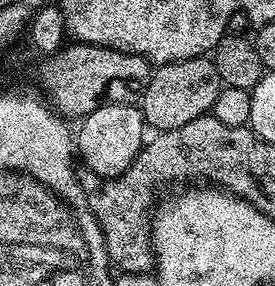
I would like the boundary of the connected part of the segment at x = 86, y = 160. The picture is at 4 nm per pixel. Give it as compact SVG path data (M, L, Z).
M109 103L97 107L89 116L78 122L79 133L74 134L73 145L82 168L99 177L116 177L126 171L145 144L143 110L138 104Z

